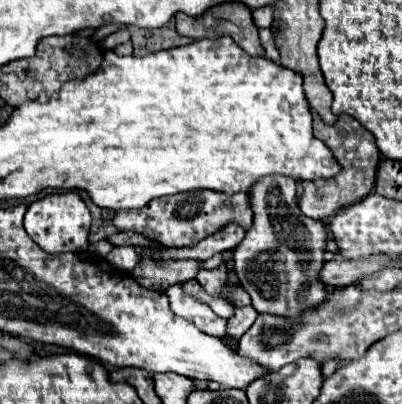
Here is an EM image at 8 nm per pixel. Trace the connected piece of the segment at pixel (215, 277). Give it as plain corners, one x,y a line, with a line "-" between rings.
212,269
212,271
200,271
196,281
202,285
202,289
210,295
216,295
216,293
222,293
224,287
228,285
228,273
226,271
218,271
218,269

